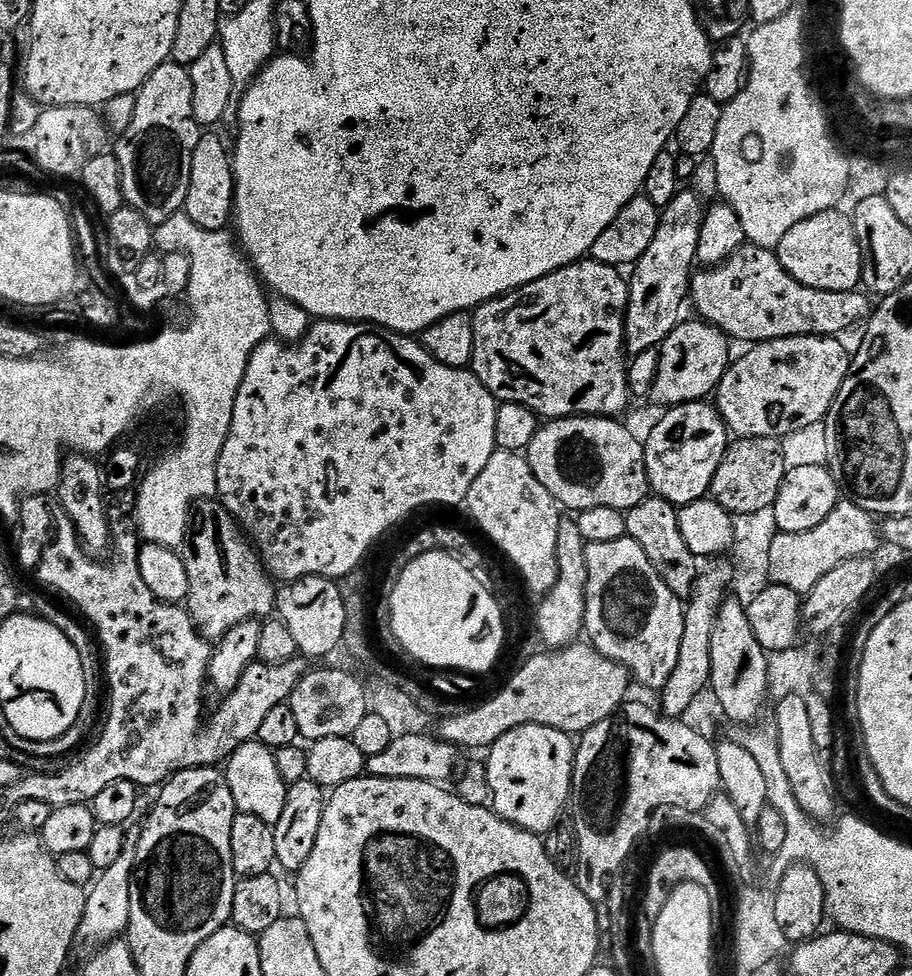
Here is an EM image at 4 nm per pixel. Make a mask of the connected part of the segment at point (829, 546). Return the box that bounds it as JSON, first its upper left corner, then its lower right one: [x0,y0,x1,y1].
[770,500,882,596]

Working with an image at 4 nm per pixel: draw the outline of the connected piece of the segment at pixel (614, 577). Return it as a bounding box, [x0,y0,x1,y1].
[584,536,685,690]

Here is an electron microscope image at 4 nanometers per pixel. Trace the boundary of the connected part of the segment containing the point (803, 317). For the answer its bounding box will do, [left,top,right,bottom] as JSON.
[690,244,874,342]

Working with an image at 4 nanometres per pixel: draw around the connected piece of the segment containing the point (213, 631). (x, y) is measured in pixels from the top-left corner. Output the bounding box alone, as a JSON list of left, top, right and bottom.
[182,498,277,641]

